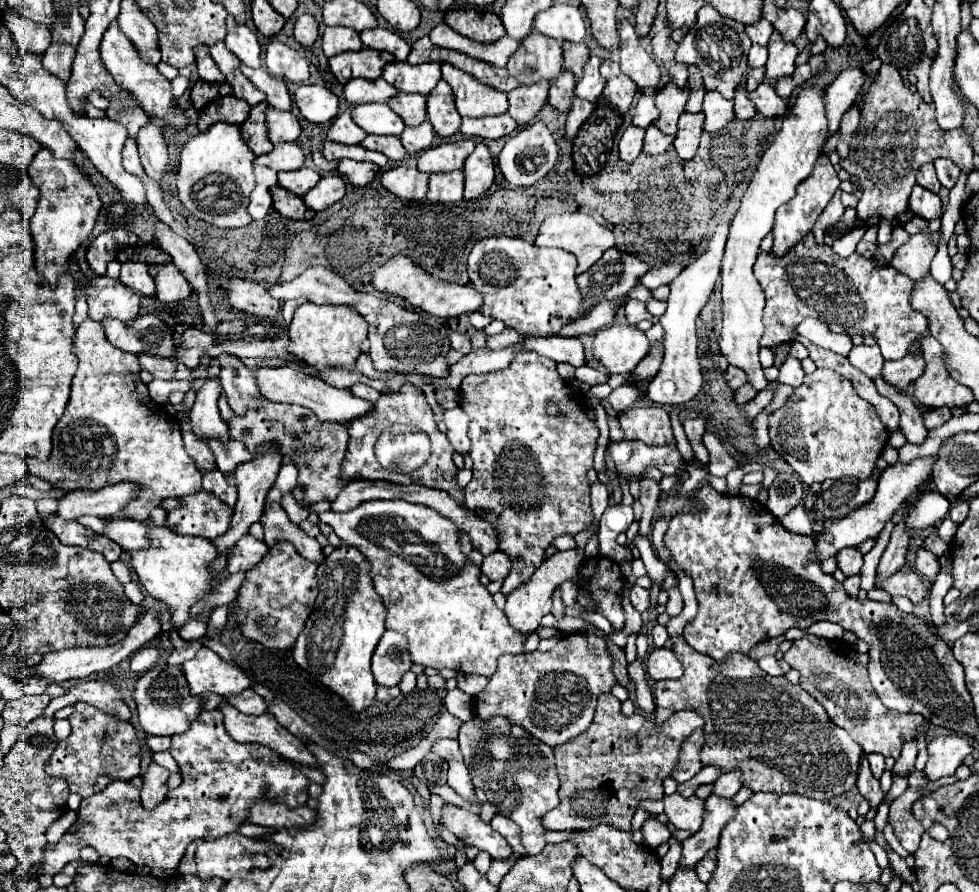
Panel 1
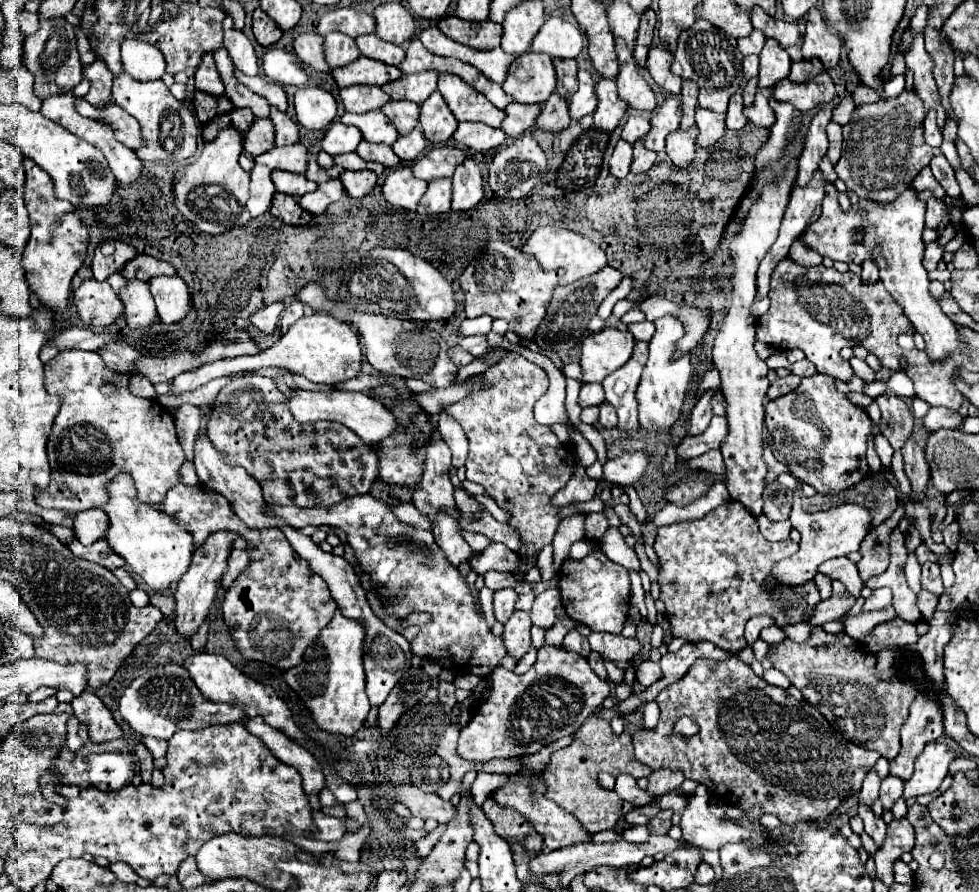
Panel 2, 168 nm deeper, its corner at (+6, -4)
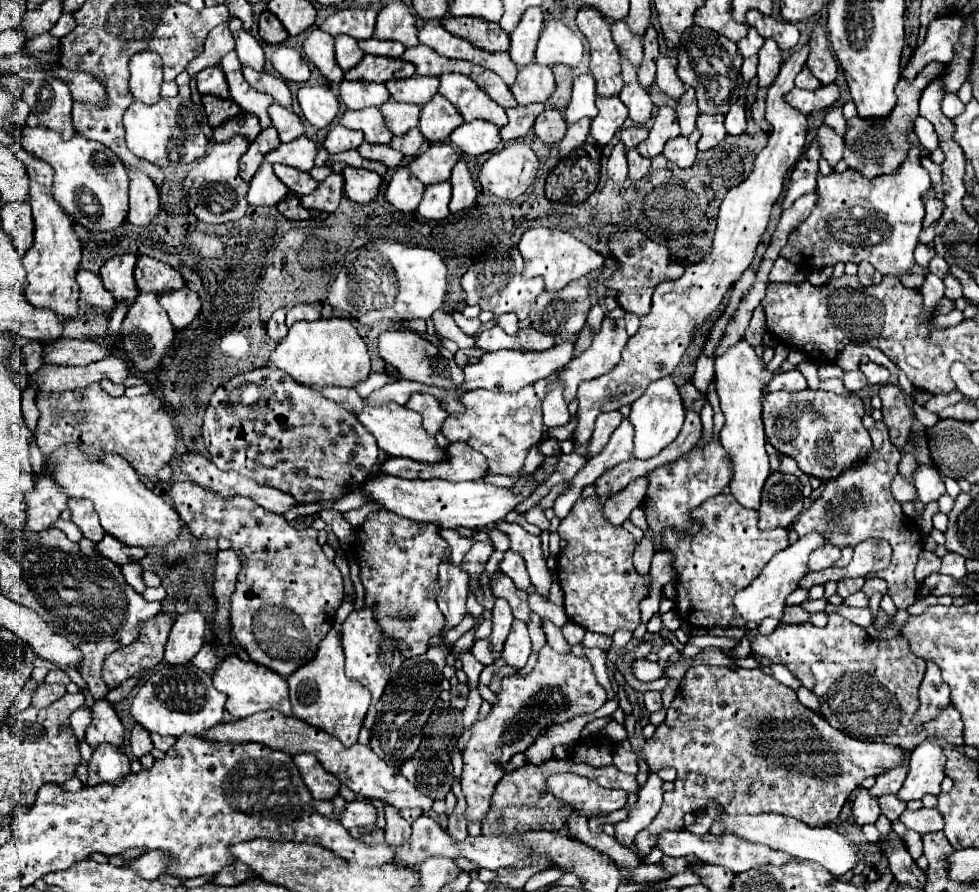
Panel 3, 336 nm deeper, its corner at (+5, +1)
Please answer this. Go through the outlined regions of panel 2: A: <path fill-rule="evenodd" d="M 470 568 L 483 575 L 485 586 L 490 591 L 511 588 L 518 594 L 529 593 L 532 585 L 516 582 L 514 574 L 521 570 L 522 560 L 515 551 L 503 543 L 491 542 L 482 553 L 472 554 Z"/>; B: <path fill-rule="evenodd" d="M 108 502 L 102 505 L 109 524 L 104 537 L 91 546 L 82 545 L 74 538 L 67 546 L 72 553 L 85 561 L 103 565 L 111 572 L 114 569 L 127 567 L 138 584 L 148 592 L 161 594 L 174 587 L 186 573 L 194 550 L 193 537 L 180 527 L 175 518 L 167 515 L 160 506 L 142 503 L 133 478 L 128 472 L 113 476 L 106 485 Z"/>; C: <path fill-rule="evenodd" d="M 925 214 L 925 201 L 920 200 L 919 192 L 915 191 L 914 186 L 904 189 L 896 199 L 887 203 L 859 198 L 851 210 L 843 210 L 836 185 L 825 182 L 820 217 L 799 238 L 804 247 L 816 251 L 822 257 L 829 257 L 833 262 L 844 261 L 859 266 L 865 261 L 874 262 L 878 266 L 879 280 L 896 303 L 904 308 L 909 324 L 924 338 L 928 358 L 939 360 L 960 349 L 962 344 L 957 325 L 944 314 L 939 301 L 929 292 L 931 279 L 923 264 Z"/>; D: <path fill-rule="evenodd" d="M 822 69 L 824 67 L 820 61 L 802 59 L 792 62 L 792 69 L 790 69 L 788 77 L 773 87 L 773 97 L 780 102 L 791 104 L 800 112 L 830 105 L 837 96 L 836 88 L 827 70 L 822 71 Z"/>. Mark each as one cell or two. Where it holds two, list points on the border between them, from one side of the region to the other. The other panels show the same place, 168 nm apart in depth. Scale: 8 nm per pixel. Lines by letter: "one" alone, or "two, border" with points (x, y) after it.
A: two, border (513, 574), (507, 571), (491, 569), (483, 575)
B: two, border (102, 538), (125, 561), (126, 566)
C: one
D: two, border (822, 71), (806, 83), (797, 83), (787, 78)

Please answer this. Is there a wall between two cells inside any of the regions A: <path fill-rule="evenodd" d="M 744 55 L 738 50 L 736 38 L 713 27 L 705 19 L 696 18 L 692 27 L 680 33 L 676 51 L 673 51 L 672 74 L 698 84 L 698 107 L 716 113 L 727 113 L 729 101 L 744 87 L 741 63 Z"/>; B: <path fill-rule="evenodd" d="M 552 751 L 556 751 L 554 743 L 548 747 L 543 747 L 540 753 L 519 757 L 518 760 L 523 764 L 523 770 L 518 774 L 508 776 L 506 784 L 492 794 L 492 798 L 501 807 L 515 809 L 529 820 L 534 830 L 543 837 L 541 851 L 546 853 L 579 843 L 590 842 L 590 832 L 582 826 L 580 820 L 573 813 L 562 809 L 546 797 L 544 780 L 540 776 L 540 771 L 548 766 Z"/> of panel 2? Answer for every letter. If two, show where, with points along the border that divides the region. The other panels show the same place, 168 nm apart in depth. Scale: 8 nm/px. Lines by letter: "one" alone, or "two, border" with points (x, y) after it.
A: one
B: one

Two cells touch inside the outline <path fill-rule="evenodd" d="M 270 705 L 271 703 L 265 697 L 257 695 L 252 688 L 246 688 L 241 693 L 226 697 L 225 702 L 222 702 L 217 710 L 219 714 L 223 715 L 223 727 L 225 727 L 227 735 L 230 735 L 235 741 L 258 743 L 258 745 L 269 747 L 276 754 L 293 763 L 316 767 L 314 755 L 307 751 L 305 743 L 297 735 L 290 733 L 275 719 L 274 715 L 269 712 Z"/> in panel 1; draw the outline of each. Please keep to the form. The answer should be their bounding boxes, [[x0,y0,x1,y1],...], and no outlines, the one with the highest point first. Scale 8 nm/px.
[[225,688,271,716],[217,702,316,768]]

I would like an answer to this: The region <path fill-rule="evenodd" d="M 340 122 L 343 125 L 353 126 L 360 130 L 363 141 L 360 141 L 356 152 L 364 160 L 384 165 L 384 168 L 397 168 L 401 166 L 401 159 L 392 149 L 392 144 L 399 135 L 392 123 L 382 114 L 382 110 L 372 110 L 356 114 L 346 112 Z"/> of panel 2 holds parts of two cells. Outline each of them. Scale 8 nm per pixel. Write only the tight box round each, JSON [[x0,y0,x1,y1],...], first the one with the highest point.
[[340,110,399,144],[356,140,401,168]]

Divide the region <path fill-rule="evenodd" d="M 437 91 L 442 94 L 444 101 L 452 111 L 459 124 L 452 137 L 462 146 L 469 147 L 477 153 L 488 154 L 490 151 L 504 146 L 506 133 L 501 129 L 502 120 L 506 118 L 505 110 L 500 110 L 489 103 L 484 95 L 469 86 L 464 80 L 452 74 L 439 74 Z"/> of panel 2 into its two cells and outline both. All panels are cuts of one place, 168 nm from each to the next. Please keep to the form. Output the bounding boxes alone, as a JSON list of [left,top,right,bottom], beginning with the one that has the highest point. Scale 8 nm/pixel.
[[437,74,506,128],[452,122,506,154]]

